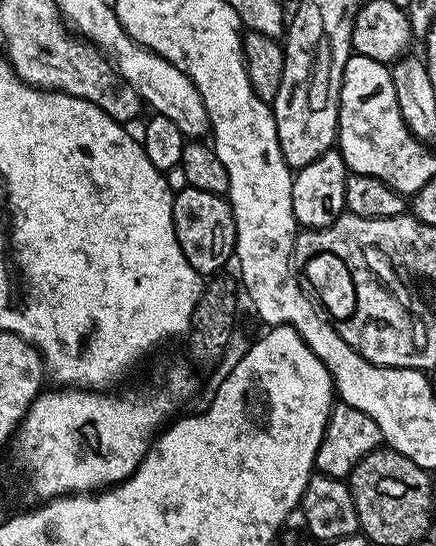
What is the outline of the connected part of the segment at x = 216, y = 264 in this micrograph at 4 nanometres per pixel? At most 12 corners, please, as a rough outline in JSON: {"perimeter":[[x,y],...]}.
{"perimeter":[[173,196],[178,247],[196,273],[219,274],[236,251],[227,196]]}

